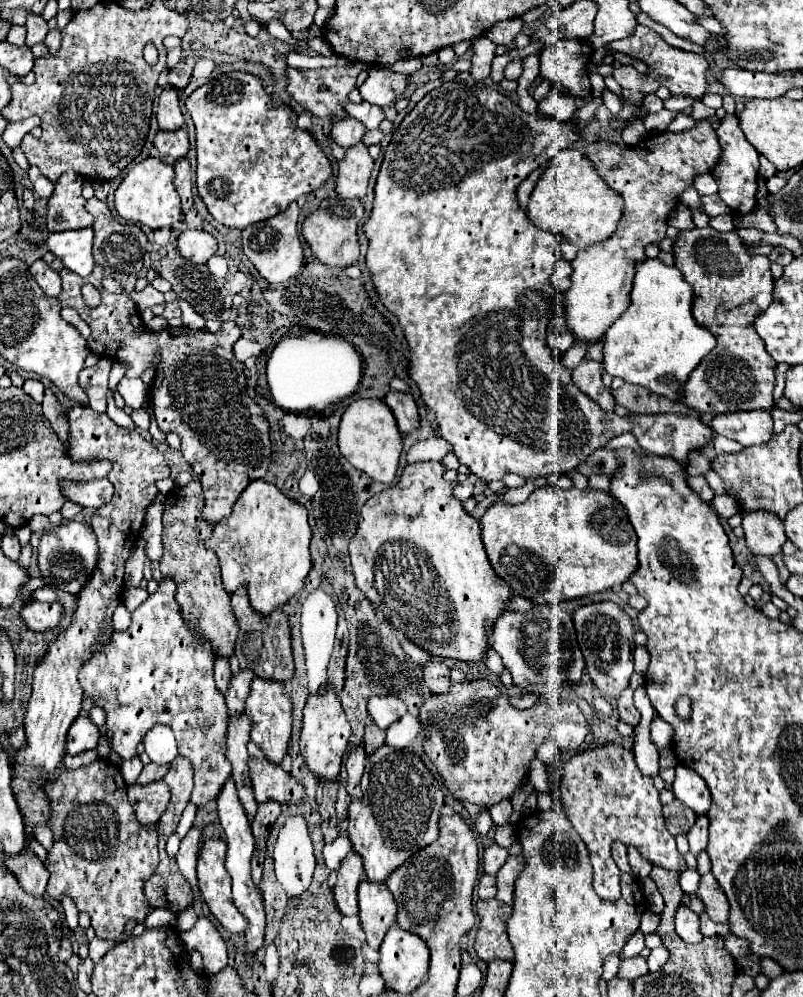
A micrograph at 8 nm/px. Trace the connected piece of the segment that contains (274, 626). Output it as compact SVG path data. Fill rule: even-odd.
M244 587L232 595L232 611L238 619L238 641L236 641L236 657L240 661L240 669L252 671L256 677L286 683L294 677L294 661L290 649L290 627L284 615L284 609L276 609L272 615L260 615L248 607L248 597Z

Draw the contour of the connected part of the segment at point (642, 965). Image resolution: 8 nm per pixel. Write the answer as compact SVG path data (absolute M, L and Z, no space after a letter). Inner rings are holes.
M638 955L638 957L624 959L620 963L620 973L618 975L624 977L624 979L628 979L628 981L634 981L634 979L638 979L644 973L648 973L648 965L646 965L646 959Z

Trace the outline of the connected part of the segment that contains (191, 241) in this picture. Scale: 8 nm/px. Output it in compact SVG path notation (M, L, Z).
M184 231L178 237L178 253L192 263L206 263L218 249L216 239L206 231Z

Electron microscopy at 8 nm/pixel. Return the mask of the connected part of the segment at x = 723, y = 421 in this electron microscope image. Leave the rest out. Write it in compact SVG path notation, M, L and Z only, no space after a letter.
M734 411L728 415L716 415L708 427L744 447L766 443L774 435L772 417L768 411Z

